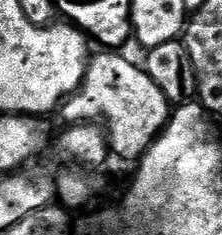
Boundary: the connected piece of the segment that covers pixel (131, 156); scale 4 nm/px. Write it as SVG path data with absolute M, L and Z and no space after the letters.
M101 50L98 56L96 53L90 59L83 82L60 105L59 113L69 126L102 120L112 155L137 162L169 123L171 105L163 90L151 82L144 67L140 63L132 64L127 57L121 55L125 54L117 50Z

